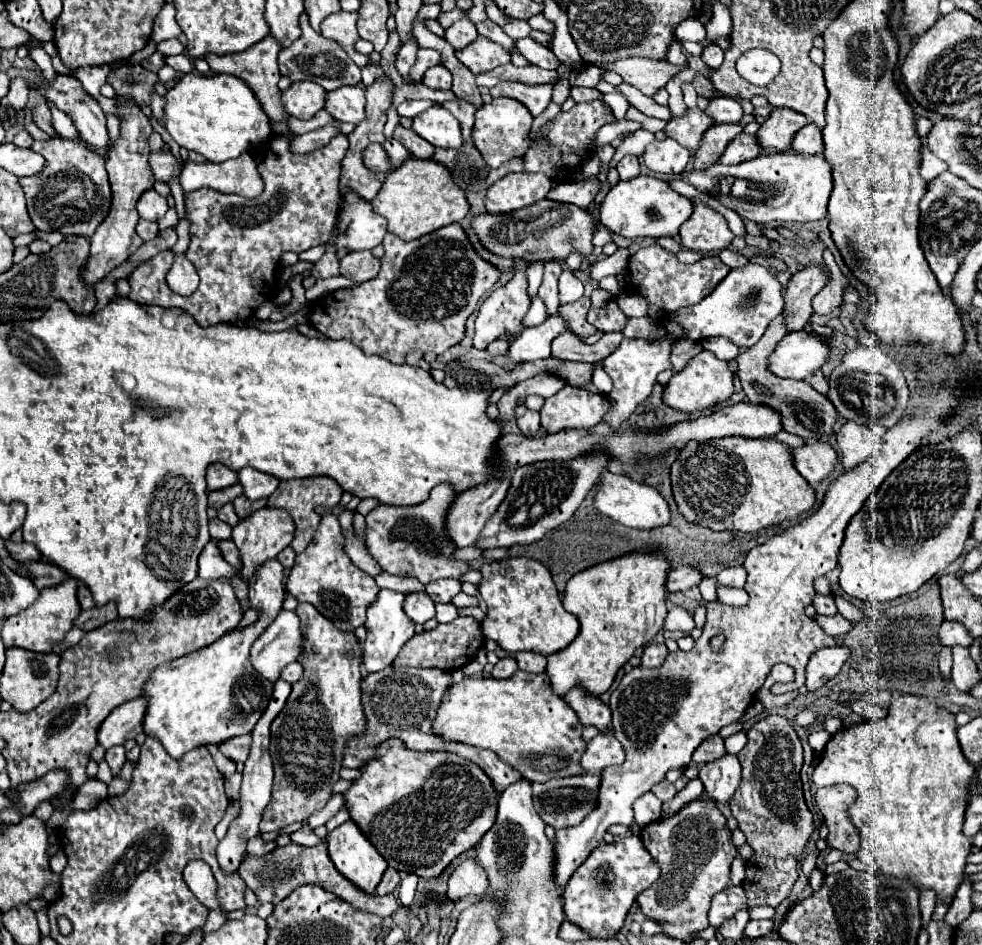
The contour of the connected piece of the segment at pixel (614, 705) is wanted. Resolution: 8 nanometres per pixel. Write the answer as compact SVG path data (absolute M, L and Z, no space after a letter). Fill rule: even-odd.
M955 373L941 381L931 403L917 409L907 409L901 423L885 433L881 455L867 459L863 467L855 467L837 477L837 481L829 485L819 511L781 535L771 537L767 543L753 547L745 555L743 567L749 569L745 583L749 603L745 607L737 609L721 605L721 601L707 603L707 623L703 627L703 635L695 641L691 651L669 653L663 667L657 667L655 671L635 667L621 679L619 687L611 693L609 705L613 711L613 729L627 751L627 759L623 765L613 765L601 771L599 801L595 809L579 825L555 831L553 879L559 887L565 887L577 867L597 845L603 843L603 835L611 825L633 823L633 803L637 797L661 783L669 769L689 765L691 755L701 741L717 735L721 727L735 723L743 715L773 665L787 663L793 667L795 679L791 683L775 683L771 691L797 691L805 683L805 665L811 653L819 647L835 645L835 639L827 635L815 619L803 613L815 597L813 583L837 567L847 523L855 511L863 507L867 495L871 495L883 479L911 451L915 451L915 447L931 443L927 433L935 429L957 405L957 397L961 395L961 377L963 373ZM719 631L725 633L727 641L725 649L715 653L709 647L709 639Z

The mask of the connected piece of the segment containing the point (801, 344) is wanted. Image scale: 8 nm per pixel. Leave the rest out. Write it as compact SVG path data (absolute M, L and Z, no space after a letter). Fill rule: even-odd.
M787 333L769 357L769 369L777 377L807 379L829 359L829 345L815 333Z

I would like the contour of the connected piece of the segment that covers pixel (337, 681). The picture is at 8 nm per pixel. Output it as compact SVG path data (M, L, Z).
M299 603L297 615L301 619L303 633L303 653L299 663L305 669L305 677L293 685L293 691L283 707L283 711L271 723L271 759L275 769L273 797L263 811L259 829L277 831L291 823L307 821L311 813L321 811L331 799L331 787L339 781L339 771L343 767L343 749L353 737L361 737L367 729L365 713L361 705L361 645L355 635L339 633L339 629L323 617L311 603Z

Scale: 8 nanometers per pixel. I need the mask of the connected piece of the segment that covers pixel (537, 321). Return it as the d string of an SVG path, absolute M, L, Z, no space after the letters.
M533 297L533 303L531 303L531 309L527 311L527 325L533 327L533 325L541 325L545 319L547 319L547 307L545 303L541 301L541 297Z

